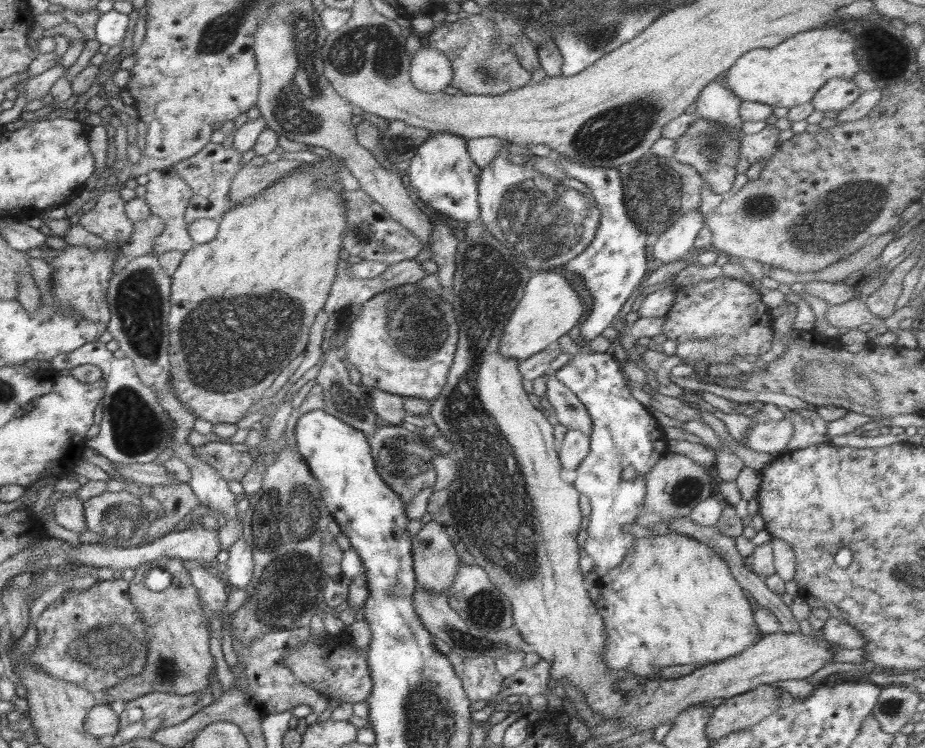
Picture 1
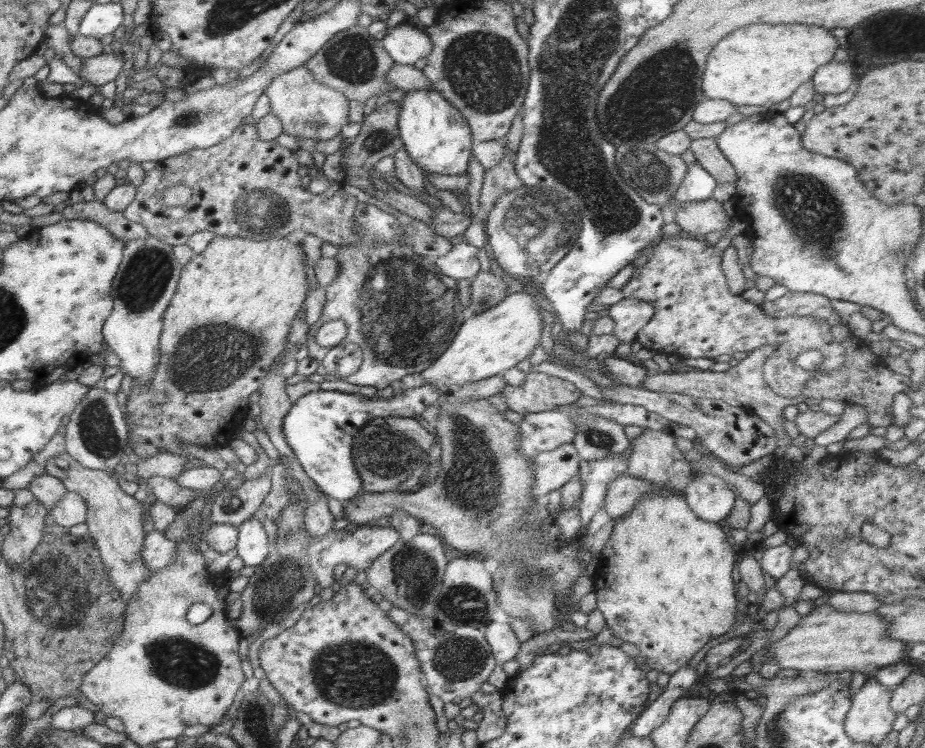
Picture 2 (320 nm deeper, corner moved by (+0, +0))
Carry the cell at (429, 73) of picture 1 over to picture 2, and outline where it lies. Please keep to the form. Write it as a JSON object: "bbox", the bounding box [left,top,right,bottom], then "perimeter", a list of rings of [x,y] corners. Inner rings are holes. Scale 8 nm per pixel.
{"bbox":[381,21,432,65],"perimeter":[[[412,21],[401,22],[399,25],[389,27],[389,32],[381,39],[384,50],[392,57],[395,63],[414,65],[420,58],[426,58],[432,50],[430,37],[422,30],[414,27]]]}

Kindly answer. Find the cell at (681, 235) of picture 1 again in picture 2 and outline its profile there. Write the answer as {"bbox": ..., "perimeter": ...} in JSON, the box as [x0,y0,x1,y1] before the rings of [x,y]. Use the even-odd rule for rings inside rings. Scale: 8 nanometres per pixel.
{"bbox":[674,162,716,205],"perimeter":[[[698,162],[689,165],[674,200],[677,205],[713,198],[716,188],[715,178]]]}

